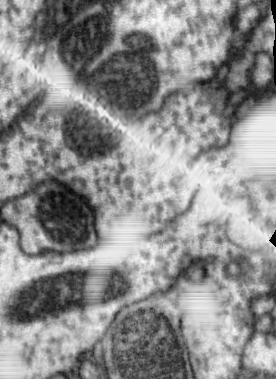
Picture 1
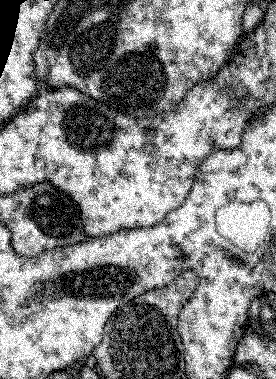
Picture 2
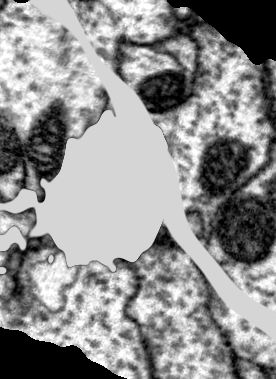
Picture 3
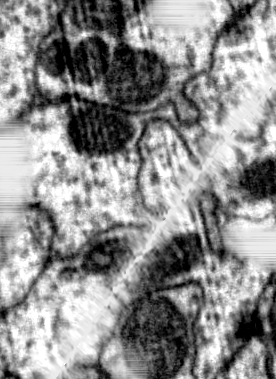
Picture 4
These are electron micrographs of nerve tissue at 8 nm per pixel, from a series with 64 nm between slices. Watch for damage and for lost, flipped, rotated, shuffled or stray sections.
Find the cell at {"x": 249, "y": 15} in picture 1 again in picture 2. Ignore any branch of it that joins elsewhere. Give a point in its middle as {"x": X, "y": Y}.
{"x": 253, "y": 16}

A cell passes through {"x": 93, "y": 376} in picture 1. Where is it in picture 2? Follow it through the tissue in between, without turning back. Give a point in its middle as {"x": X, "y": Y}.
{"x": 89, "y": 378}

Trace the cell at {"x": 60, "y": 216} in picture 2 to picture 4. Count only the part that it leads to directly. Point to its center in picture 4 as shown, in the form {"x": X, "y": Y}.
{"x": 22, "y": 252}

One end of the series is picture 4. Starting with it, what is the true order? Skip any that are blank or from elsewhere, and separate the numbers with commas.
4, 3, 2, 1

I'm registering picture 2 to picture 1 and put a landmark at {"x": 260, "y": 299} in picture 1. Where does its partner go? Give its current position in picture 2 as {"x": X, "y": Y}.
{"x": 253, "y": 295}

